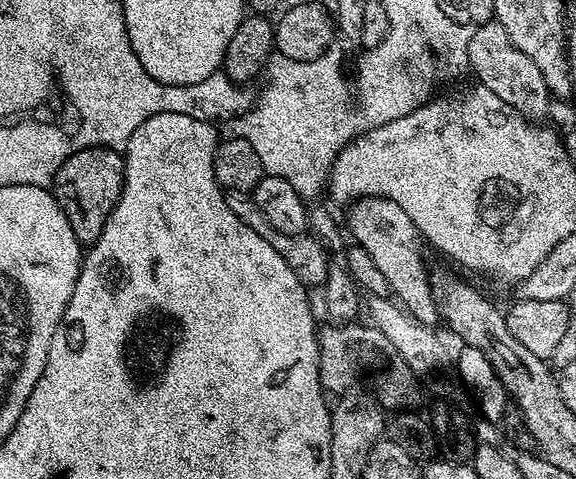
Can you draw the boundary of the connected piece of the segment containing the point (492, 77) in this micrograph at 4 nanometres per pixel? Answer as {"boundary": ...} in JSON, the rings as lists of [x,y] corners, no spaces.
{"boundary":[[[496,22],[478,24],[470,31],[469,45],[467,46],[469,59],[468,71],[477,75],[476,83],[482,88],[491,90],[498,98],[503,98],[507,106],[511,106],[521,116],[533,122],[544,121],[544,116],[549,112],[549,87],[543,82],[543,74],[539,74],[539,66],[507,38],[507,30]]]}

